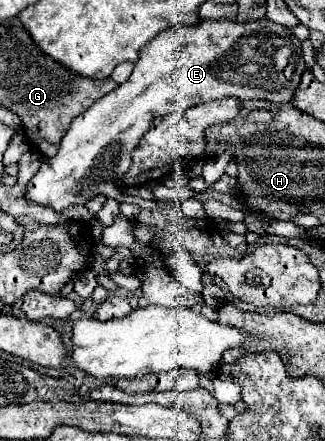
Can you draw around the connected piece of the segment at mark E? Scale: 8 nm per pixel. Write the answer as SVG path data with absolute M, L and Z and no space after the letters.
M267 18L249 24L239 24L233 20L201 20L195 26L179 26L165 30L141 48L139 60L135 62L135 68L125 84L99 98L89 110L79 114L71 122L71 128L63 136L57 154L53 158L45 158L39 172L29 180L25 198L29 202L49 206L57 212L63 212L73 204L87 204L97 194L103 194L107 198L121 198L119 180L129 170L131 152L137 148L143 134L151 128L155 116L165 116L173 112L181 114L191 106L227 96L235 96L241 100L259 98L275 104L287 104L291 102L301 82L303 70L305 62L301 42L289 32L289 28L279 26Z

